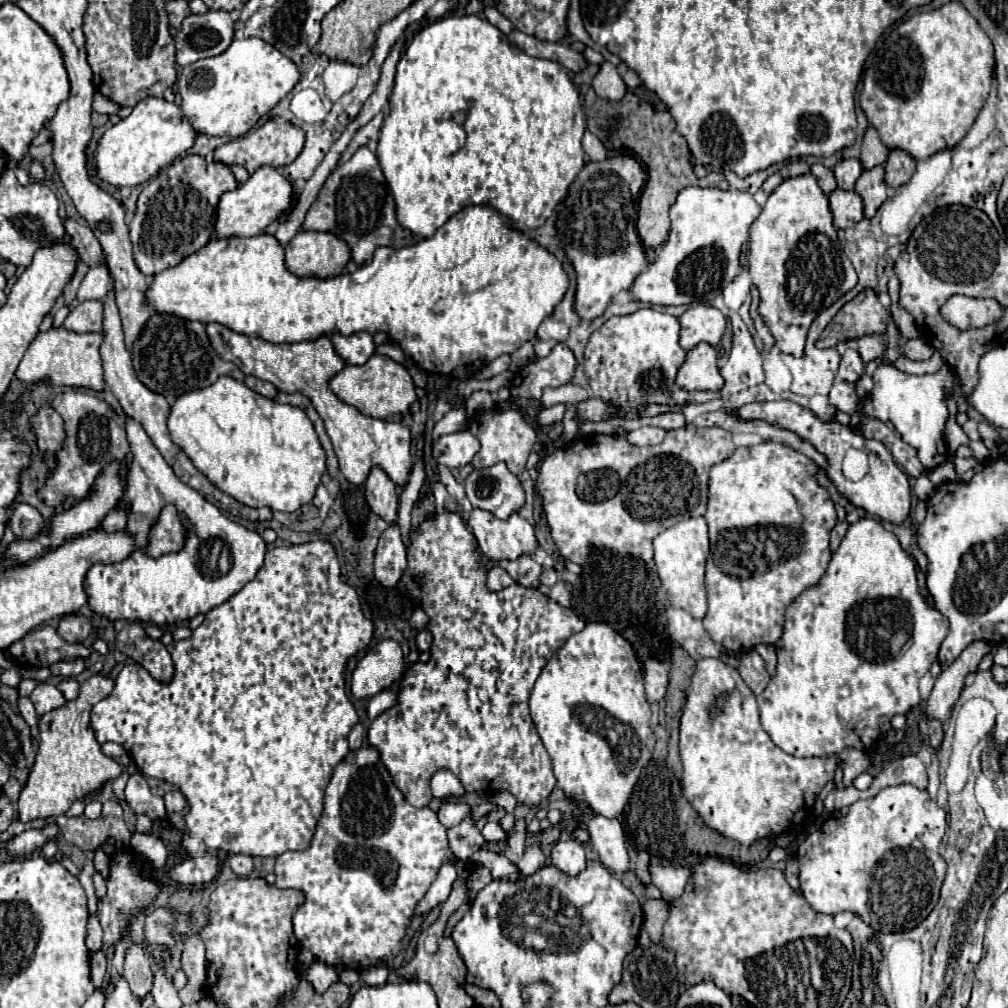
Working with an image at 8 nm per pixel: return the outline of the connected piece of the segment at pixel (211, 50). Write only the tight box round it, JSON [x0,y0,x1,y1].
[174,11,234,65]

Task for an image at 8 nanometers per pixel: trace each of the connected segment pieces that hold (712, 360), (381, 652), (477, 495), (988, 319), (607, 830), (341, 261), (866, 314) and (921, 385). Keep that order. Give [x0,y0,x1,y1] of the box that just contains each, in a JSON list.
[[676,343,724,391],[352,639,404,699],[464,463,524,519],[942,295,1002,329],[584,815,628,873],[286,231,348,277],[816,289,890,347],[862,363,956,469]]

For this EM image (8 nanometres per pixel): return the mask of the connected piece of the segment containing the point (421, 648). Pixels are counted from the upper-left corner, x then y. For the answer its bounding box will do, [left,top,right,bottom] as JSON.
[416,629,432,652]

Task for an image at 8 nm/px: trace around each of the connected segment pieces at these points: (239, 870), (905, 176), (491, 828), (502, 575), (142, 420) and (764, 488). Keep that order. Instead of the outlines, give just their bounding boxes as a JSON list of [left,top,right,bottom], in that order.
[[230,855,254,877],[886,149,916,189],[482,821,504,841],[488,567,514,593],[100,293,272,521],[702,441,836,653]]

